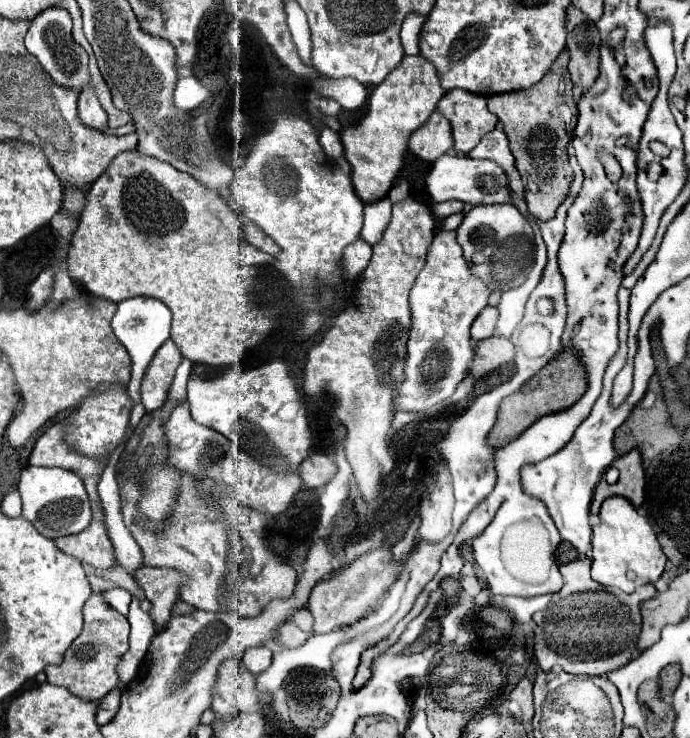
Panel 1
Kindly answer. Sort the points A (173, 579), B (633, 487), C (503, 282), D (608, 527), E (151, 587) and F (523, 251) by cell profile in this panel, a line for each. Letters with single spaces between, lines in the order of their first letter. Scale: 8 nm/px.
A E
B
C F
D

